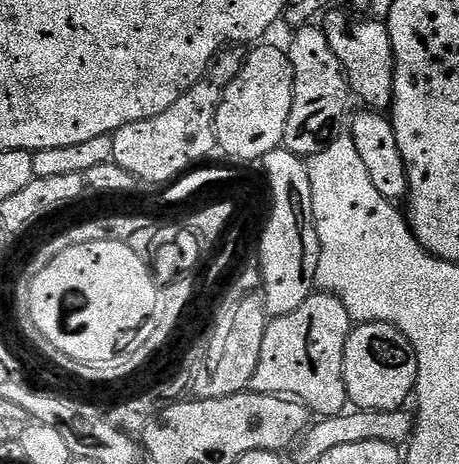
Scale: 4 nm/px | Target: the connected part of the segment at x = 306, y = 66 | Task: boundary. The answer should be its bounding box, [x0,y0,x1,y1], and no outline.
[283,25,349,156]

